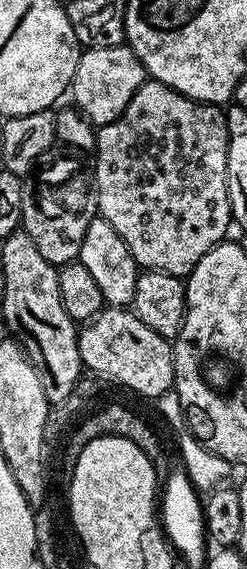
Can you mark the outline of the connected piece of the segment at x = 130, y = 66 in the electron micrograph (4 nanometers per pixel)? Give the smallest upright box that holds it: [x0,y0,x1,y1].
[70,44,145,127]

